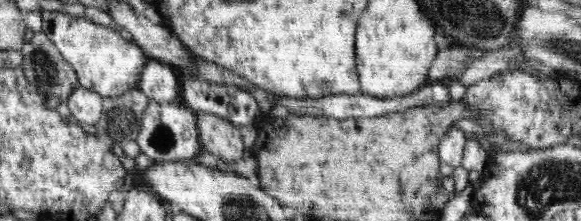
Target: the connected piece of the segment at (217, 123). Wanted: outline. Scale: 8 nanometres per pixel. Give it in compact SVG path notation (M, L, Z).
M201 111L195 113L203 150L226 163L243 162L245 146L239 127L217 115Z

